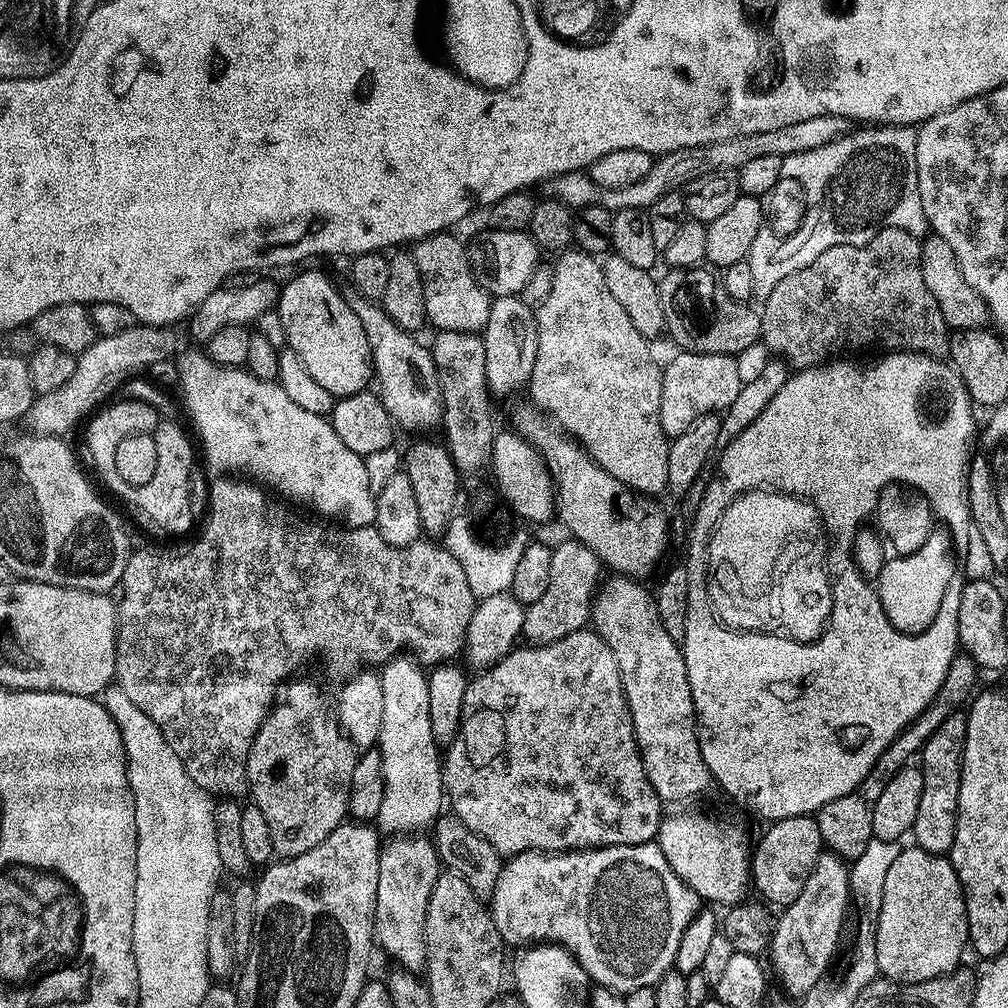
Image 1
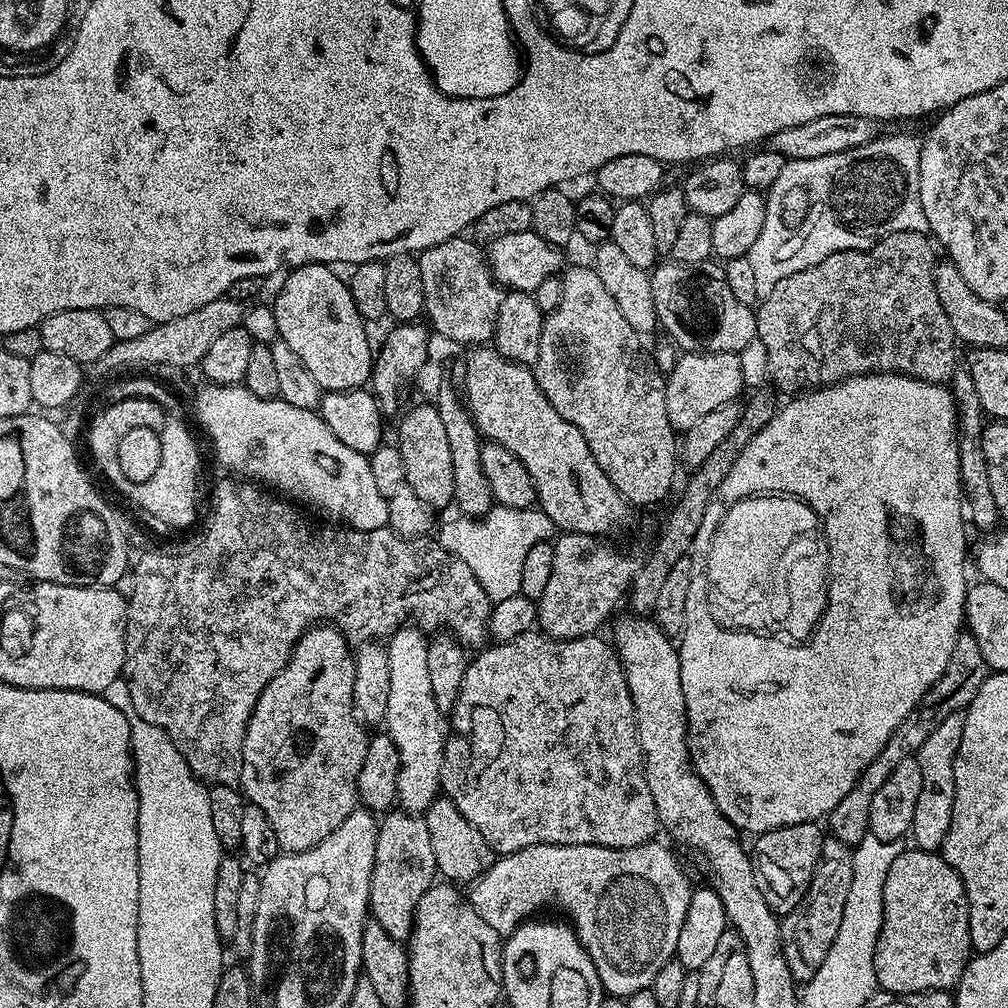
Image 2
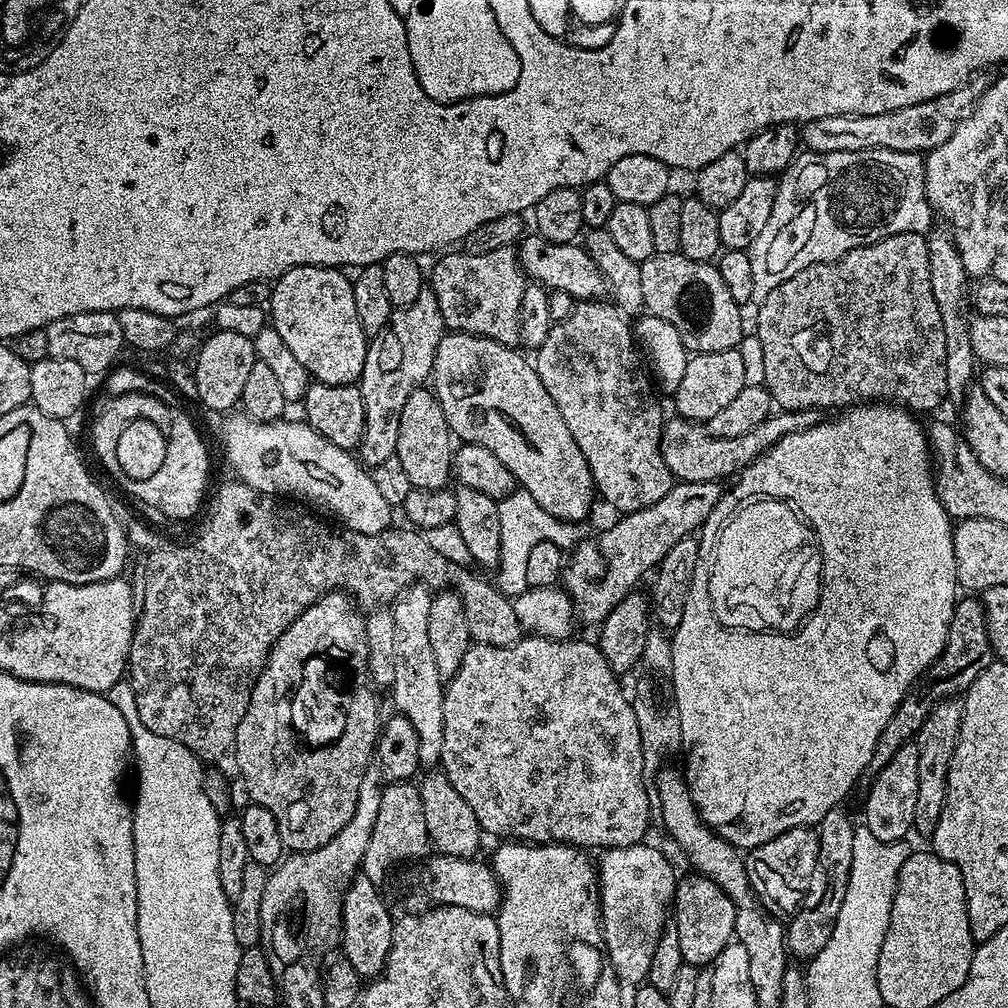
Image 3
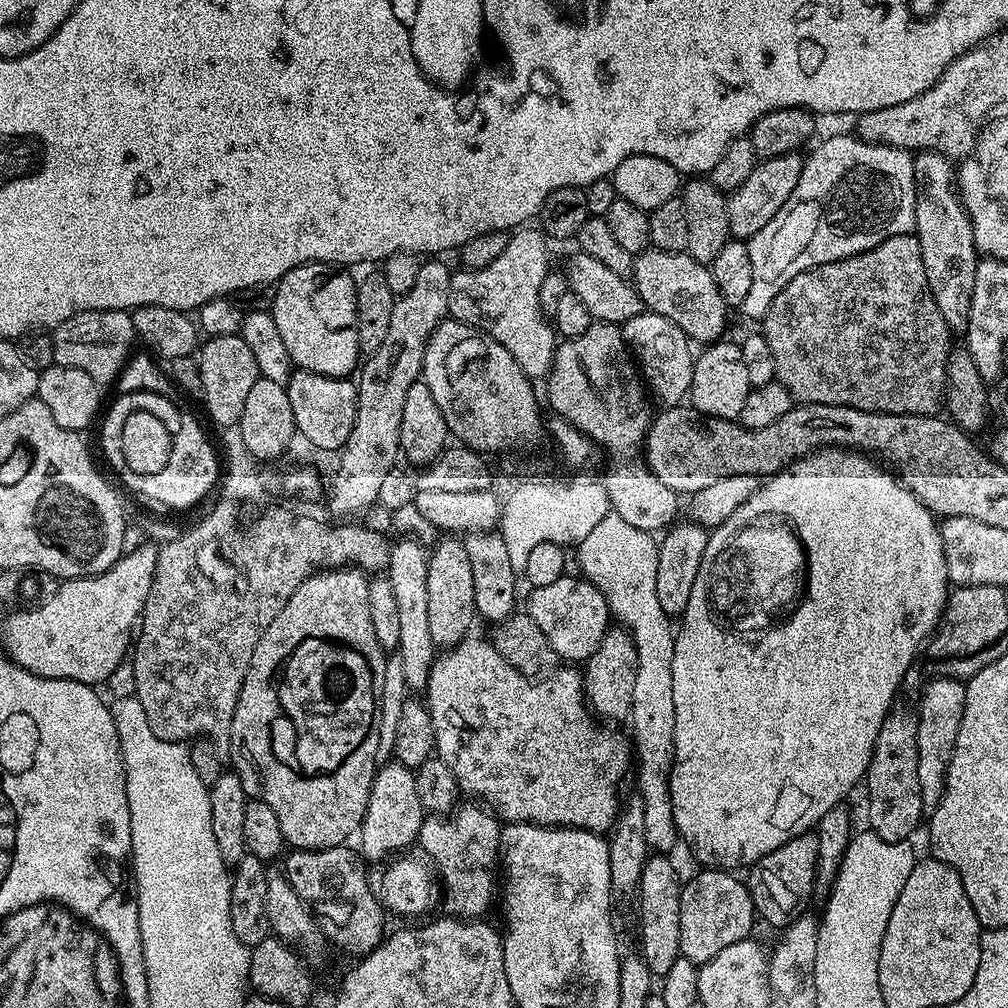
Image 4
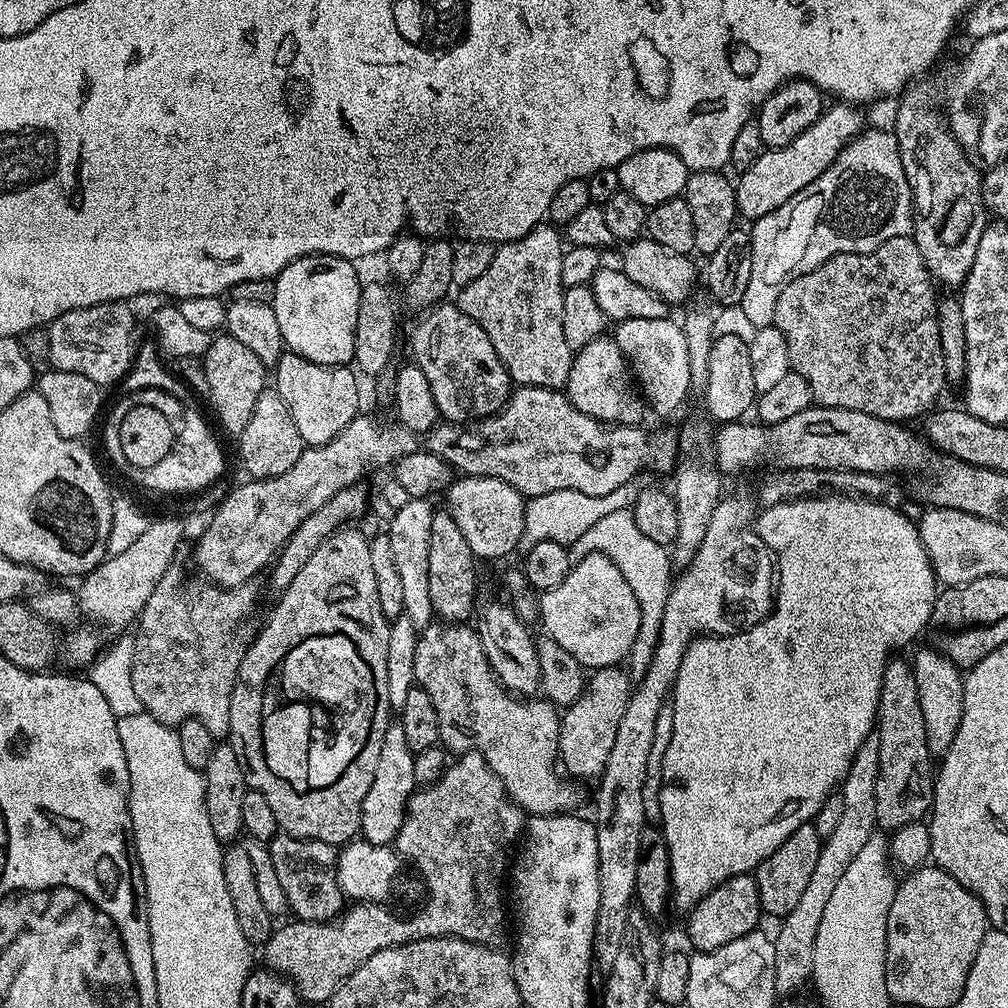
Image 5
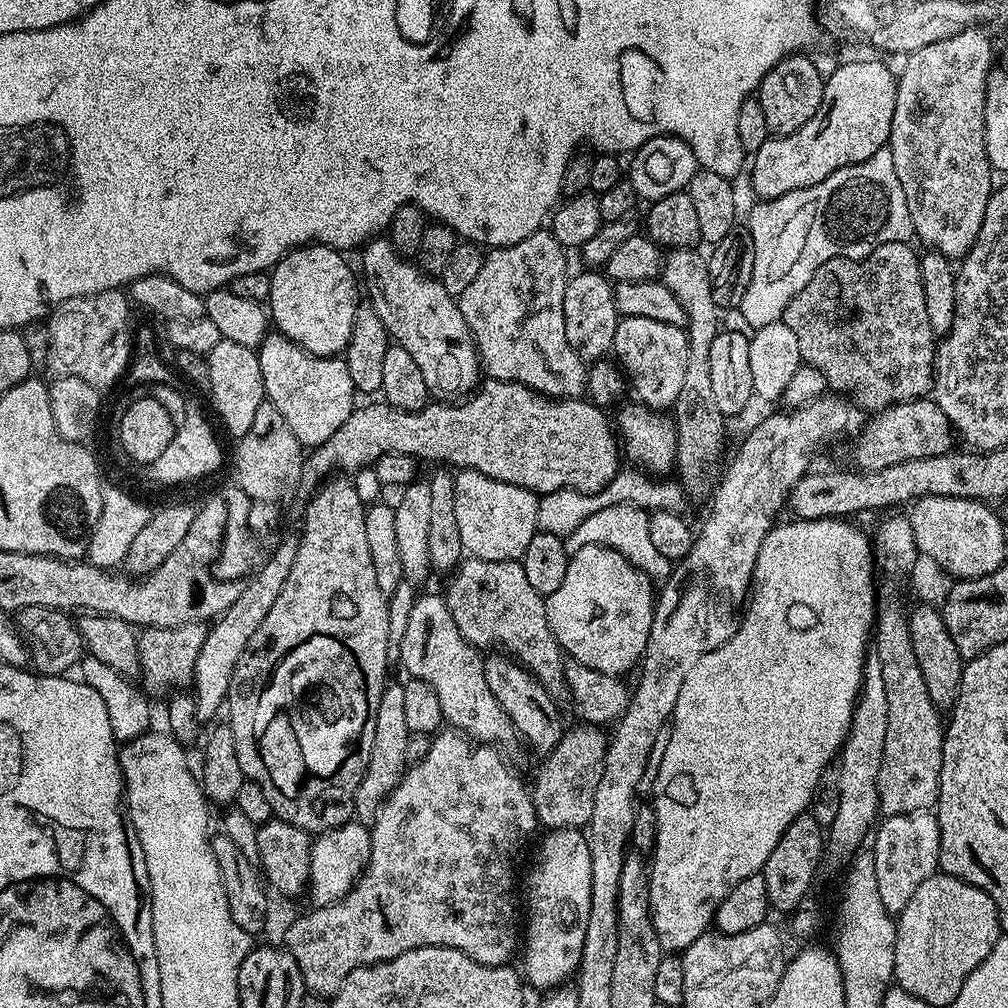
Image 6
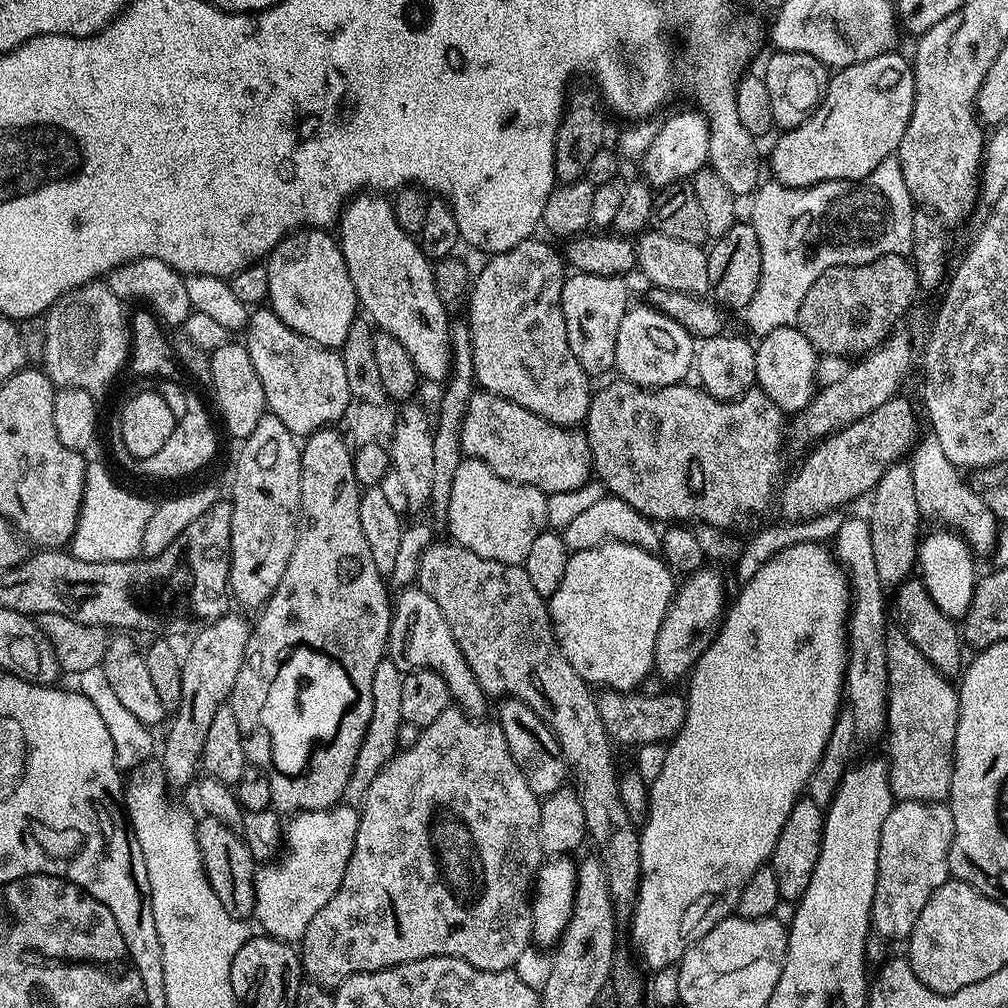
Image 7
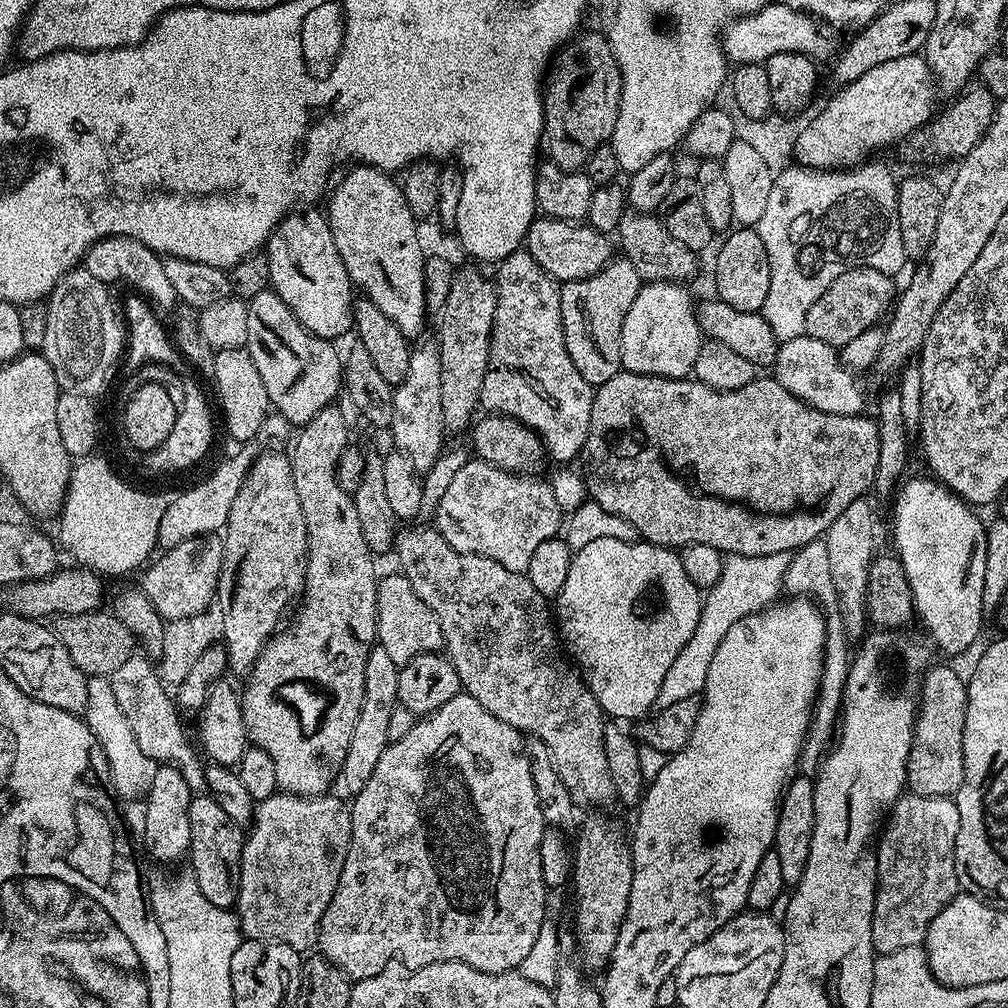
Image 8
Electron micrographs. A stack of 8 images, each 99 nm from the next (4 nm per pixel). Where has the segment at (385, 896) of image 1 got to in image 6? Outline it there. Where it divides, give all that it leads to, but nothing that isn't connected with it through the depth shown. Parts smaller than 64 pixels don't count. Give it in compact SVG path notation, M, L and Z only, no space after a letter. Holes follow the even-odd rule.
M385 683L382 690L382 698L378 702L378 719L374 721L374 746L370 750L370 762L354 794L355 819L365 826L375 822L384 799L398 786L408 764L406 746L410 733L406 726L405 689L403 683L392 683Z

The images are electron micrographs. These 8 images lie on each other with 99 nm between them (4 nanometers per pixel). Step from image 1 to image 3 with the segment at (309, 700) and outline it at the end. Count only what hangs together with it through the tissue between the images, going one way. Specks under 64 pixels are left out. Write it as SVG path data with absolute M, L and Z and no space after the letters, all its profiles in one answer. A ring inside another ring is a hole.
M328 592L318 602L314 602L302 614L298 614L298 618L294 618L294 622L290 622L290 626L285 630L278 642L274 642L272 653L269 654L264 668L260 672L260 677L256 679L254 690L250 694L250 706L246 706L246 715L243 716L242 722L238 726L238 734L236 735L236 757L238 758L238 776L244 779L244 788L248 791L247 799L251 803L262 806L266 810L270 810L270 814L274 814L274 822L278 822L278 834L282 834L282 842L285 849L289 853L313 852L322 846L326 846L328 842L344 826L346 822L350 822L350 817L354 814L354 806L358 806L358 786L360 779L364 777L364 773L369 771L370 765L374 760L376 750L376 742L378 733L382 727L382 715L380 716L380 708L376 705L377 689L372 683L372 679L368 677L368 651L366 650L366 626L364 625L365 613L354 603L351 596L342 592ZM306 694L310 694L310 706L314 708L324 708L318 712L328 712L328 724L332 722L332 728L328 726L324 730L324 734L328 736L326 742L314 742L310 740L298 726L294 720L294 704L296 700L302 702L306 700Z

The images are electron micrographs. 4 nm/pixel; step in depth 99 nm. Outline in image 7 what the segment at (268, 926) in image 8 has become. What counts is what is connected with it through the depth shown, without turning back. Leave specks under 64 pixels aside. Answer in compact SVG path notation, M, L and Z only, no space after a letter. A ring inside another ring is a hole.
M341 802L335 808L295 813L289 820L292 821L289 824L287 821L282 836L286 845L282 855L275 862L257 867L254 920L275 940L299 942L304 939L306 926L310 926L314 914L318 914L318 910L334 898L338 886L342 886L354 850L360 814L357 809Z

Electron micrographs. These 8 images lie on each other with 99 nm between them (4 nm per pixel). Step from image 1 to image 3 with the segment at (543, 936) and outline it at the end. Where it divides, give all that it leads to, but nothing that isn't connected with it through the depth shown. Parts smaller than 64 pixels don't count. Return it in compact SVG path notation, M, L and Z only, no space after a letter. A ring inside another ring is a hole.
M648 842L625 848L606 848L599 856L598 899L604 946L617 980L636 986L647 981L654 946L658 946L658 938L669 923L670 909L676 899L678 872ZM434 854L421 861L419 866L411 867L414 869L404 878L409 909L422 913L430 908L452 905L476 913L495 913L499 909L502 885L491 865L476 862L472 858Z

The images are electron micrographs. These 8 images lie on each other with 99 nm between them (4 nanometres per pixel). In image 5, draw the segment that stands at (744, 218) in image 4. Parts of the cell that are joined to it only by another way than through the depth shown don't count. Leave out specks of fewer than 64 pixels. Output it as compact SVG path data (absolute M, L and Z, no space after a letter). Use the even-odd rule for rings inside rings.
M836 102L829 107L810 126L810 130L802 130L790 146L769 148L761 154L745 172L739 173L736 185L736 211L748 222L755 222L778 210L794 194L798 194L812 180L817 180L820 175L834 162L834 158L849 144L852 139L860 135L865 127L864 120L860 117L861 109L848 102Z

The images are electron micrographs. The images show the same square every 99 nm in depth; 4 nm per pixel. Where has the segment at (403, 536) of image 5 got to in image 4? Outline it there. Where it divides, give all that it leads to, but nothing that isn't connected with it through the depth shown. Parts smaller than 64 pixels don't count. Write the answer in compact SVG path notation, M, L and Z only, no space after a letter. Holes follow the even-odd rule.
M400 538L392 544L386 575L390 586L394 586L394 599L398 605L399 637L398 655L402 662L405 682L409 689L427 689L428 675L438 649L430 638L430 622L427 611L426 570L428 552L425 545L411 538Z

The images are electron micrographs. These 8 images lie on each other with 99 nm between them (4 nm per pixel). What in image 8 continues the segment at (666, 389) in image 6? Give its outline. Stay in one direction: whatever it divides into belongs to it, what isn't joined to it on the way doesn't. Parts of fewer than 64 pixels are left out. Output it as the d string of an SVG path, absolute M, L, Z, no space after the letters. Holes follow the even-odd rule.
M648 282L641 287L626 322L622 322L623 371L678 380L695 369L702 333L696 320L697 305L684 288L680 282Z

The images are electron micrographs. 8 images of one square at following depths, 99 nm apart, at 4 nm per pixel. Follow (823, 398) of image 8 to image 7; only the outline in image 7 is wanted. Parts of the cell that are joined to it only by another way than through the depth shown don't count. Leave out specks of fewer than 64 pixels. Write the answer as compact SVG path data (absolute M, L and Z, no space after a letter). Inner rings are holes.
M799 327L770 330L770 334L759 337L756 350L756 384L785 414L795 414L812 402L818 391L816 365L818 353Z

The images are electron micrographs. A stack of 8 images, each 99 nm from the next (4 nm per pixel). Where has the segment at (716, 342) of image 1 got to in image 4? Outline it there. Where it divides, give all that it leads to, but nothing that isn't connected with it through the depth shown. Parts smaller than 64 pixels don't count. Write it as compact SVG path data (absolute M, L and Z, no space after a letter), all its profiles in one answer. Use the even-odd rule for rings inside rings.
M645 250L633 259L630 279L645 309L662 314L662 318L670 318L670 322L681 328L689 341L707 346L725 335L730 309L722 294L718 294L718 286L714 286L711 267L700 264L687 252Z

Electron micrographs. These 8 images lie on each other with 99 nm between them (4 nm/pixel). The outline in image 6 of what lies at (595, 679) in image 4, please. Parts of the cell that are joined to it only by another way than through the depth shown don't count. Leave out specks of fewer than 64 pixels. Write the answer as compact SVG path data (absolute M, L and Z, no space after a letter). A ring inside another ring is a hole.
M587 722L577 725L577 728L569 727L558 746L543 759L536 784L533 783L531 789L537 821L548 830L582 828L593 816L594 796L597 794L599 779L604 773L609 737L603 727Z

